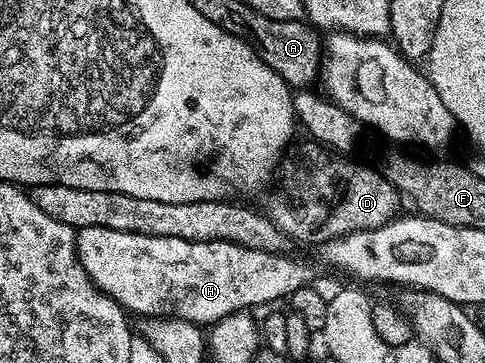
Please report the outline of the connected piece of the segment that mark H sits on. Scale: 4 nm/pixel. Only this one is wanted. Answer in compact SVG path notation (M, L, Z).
M98 226L80 227L75 237L77 259L83 264L89 279L133 316L182 318L184 322L212 324L232 314L252 311L252 306L288 299L300 286L308 286L314 281L312 268L303 259L292 258L289 252L276 254L231 242L192 242Z

